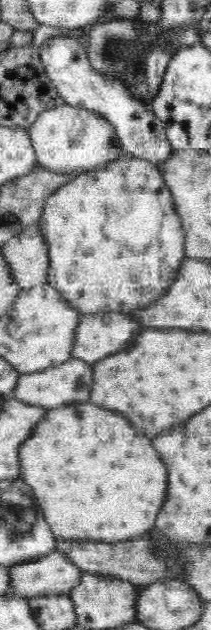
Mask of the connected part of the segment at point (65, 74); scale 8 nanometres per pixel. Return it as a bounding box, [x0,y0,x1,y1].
[41,36,176,165]

